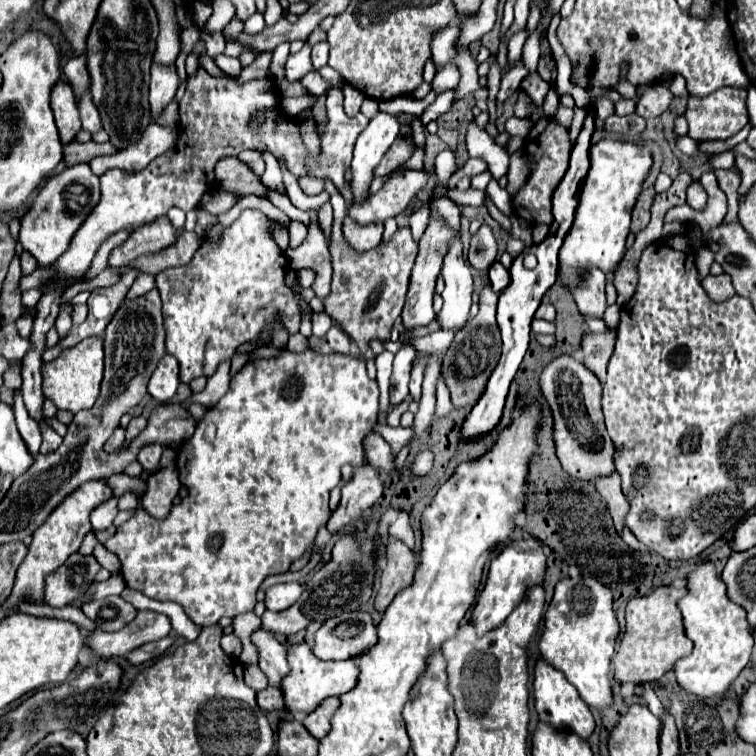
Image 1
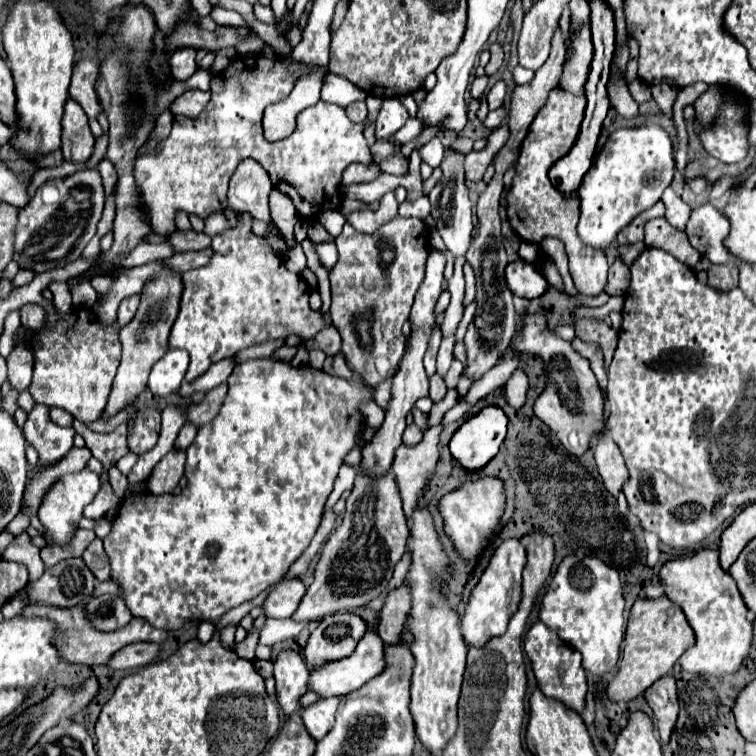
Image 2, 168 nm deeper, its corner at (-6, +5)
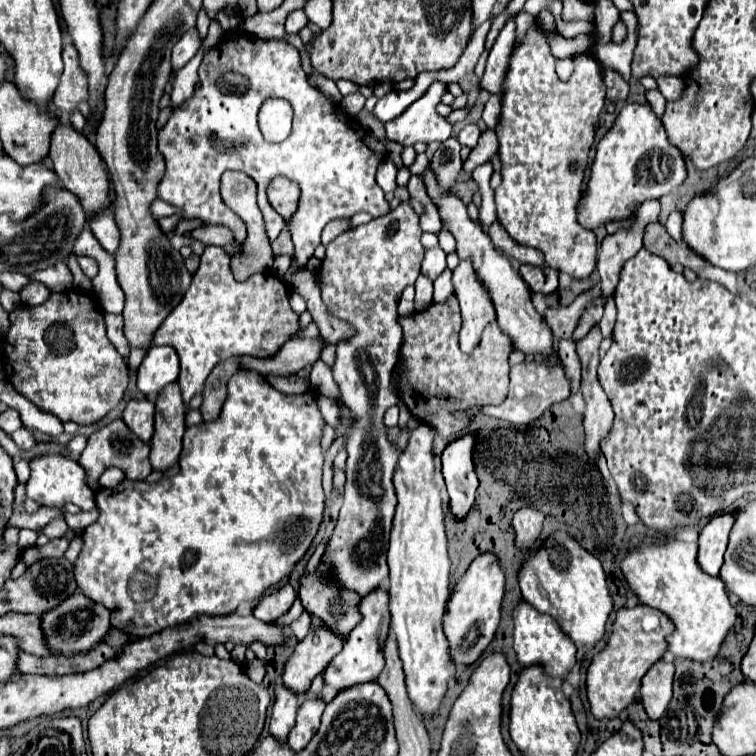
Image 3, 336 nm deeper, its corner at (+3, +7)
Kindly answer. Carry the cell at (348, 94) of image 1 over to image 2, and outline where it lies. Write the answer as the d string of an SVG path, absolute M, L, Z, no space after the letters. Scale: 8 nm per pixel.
M354 101L352 105L346 107L346 113L356 123L364 123L364 119L368 117L368 109L366 109L366 103L364 101Z

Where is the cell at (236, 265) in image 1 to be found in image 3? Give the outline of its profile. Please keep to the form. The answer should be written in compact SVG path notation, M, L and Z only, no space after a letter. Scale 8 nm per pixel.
M205 245L199 269L193 273L193 279L191 279L191 285L189 285L185 297L181 299L181 303L171 311L167 321L161 323L161 327L153 335L155 345L171 345L171 347L175 347L175 351L179 355L181 373L179 373L177 383L181 387L185 405L189 405L189 401L195 393L203 391L203 383L217 363L221 363L233 355L269 357L271 353L275 353L275 349L279 349L279 345L283 345L293 333L299 331L299 315L289 305L291 291L289 291L287 283L283 283L273 273L255 273L247 281L235 281L229 263L231 263L231 255L223 247Z

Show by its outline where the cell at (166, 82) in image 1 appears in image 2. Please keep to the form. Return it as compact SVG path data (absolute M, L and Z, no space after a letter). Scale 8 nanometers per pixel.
M184 47L180 51L174 51L172 55L172 77L176 81L186 81L190 79L190 75L194 75L194 71L198 69L196 67L196 49L192 47Z

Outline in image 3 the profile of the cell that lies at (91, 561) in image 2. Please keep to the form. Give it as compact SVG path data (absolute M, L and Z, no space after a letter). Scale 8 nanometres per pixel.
M77 535L77 537L69 543L69 549L67 549L65 557L67 557L71 563L75 563L77 557L79 557L79 553L81 553L81 547L83 547L83 539L81 539L81 535Z

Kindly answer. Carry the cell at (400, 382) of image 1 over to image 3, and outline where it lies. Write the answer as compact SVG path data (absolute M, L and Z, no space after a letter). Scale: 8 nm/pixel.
M419 277L417 281L415 281L415 291L417 291L417 295L415 295L415 303L417 303L417 309L421 309L421 301L425 303L425 305L429 305L427 301L433 301L433 283L427 279L427 277Z

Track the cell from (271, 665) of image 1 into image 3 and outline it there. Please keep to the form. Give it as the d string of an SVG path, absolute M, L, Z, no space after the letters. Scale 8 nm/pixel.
M281 681L275 683L275 705L273 705L273 715L269 721L269 731L273 737L285 739L295 725L295 713L299 707L297 693L287 689Z

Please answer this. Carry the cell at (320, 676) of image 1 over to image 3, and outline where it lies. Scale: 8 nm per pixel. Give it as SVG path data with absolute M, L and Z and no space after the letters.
M381 587L371 591L365 599L361 599L359 613L361 613L361 621L349 633L343 651L323 671L325 685L329 685L329 687L333 687L337 691L349 689L349 687L359 685L359 683L375 681L377 675L383 671L383 665L385 665L383 641L387 639L387 629L389 629L389 621L391 621L391 615L389 615L389 593L385 589L381 589Z

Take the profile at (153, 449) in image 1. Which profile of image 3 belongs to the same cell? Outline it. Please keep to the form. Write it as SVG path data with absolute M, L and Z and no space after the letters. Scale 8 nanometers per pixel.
M131 399L123 411L123 421L133 435L149 443L154 433L154 414L155 403L153 401Z

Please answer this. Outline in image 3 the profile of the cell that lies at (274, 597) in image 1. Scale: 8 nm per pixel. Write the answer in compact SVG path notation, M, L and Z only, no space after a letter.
M287 583L281 589L277 589L277 591L269 593L269 595L263 595L261 601L255 605L253 615L259 617L265 623L275 621L277 617L281 617L281 615L285 615L289 611L289 607L293 605L293 599L295 599L295 591Z

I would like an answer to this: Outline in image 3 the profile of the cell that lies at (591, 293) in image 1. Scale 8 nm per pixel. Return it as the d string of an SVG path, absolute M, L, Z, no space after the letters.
M535 25L535 29L527 33L521 47L513 51L503 87L503 107L495 129L499 137L499 155L503 161L503 181L495 189L497 221L517 243L543 251L551 269L563 271L573 279L587 279L595 269L597 241L593 231L583 229L577 223L575 209L583 191L583 173L587 165L587 153L595 137L595 123L599 121L599 113L605 107L605 85L601 69L591 51L577 53L575 73L569 81L563 83L555 73L555 57L549 51L549 43Z

